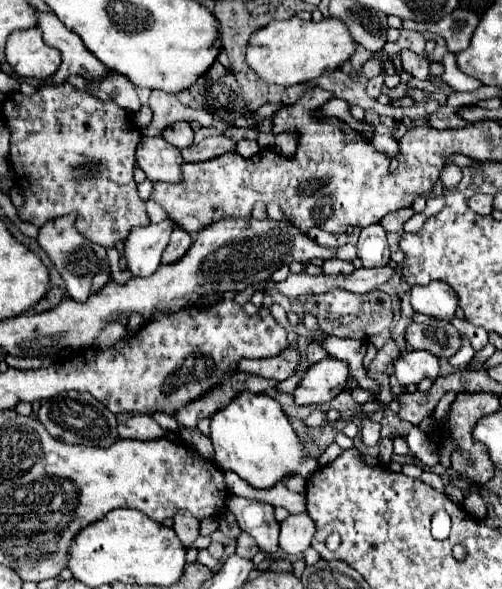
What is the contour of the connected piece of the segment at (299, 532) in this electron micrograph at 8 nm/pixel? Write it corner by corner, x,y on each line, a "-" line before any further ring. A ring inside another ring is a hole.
305,512
291,514
281,522
279,548
285,550
287,554
301,554
311,546
313,536
315,536
313,520

